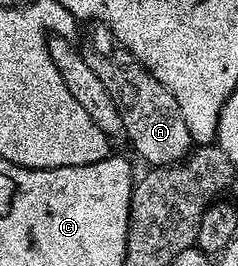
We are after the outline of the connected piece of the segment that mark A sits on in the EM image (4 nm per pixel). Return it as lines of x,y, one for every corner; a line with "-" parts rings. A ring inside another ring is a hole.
101,27
91,29
94,30
87,35
86,42
83,45
81,43
80,52
89,67
92,67
93,74
104,83
105,90
112,97
116,111
119,112
122,120
122,132
125,139
130,140
131,147
147,161
145,163
147,166
176,165
179,161
183,161
191,151
192,142
188,123
184,123
184,115
180,115
180,107
176,103
176,99
172,99
170,92
115,39
112,31

